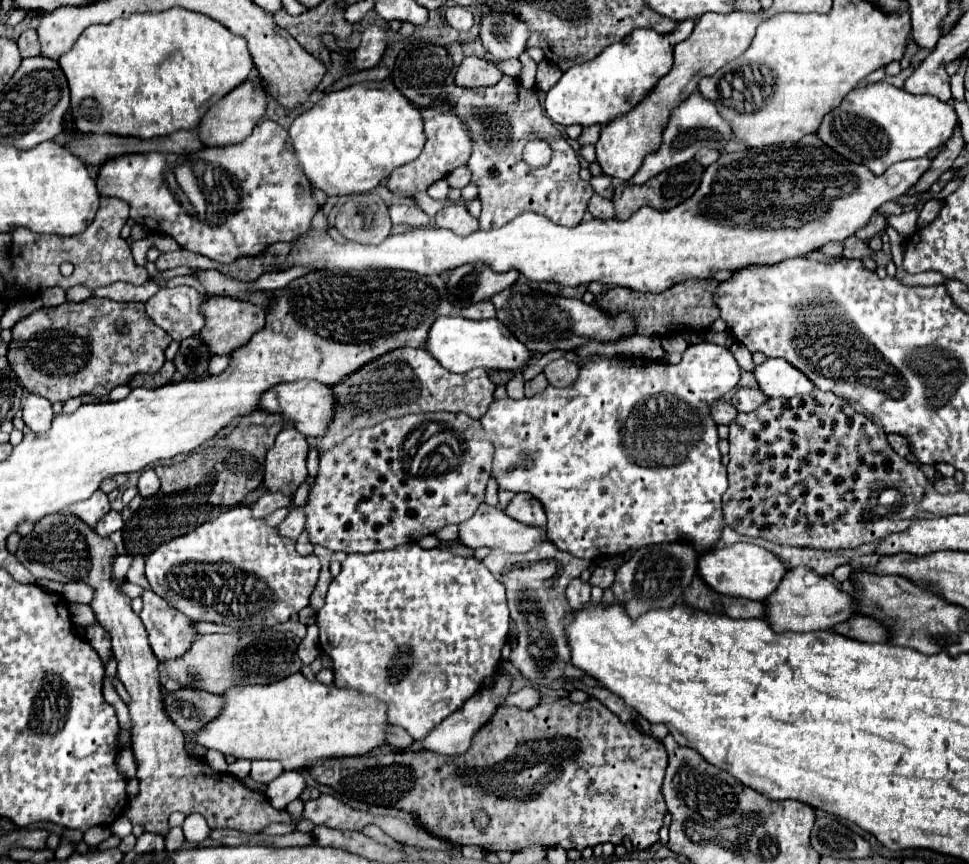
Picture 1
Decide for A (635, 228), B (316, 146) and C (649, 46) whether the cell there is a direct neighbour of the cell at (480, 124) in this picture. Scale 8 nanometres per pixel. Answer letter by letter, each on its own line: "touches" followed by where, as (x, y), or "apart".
A: touches (537, 214)
B: apart
C: touches (547, 115)

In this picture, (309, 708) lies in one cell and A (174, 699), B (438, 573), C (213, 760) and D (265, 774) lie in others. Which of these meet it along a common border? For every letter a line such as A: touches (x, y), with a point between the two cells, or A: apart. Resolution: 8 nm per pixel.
A: touches (211, 719)
B: touches (367, 694)
C: touches (217, 750)
D: touches (280, 764)

